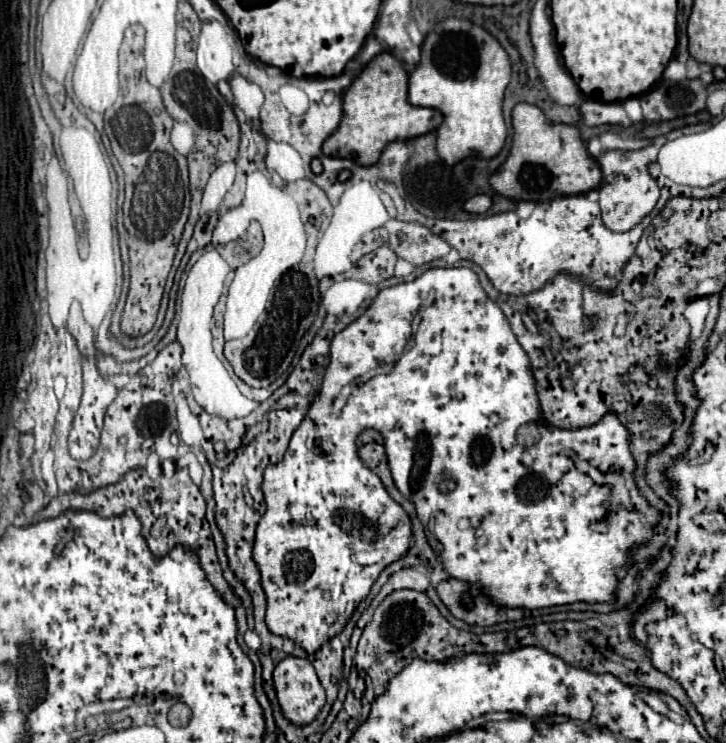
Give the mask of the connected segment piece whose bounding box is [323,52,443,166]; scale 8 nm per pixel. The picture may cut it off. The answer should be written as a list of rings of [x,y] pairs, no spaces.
[[[389,52],[375,56],[353,80],[343,96],[343,120],[339,128],[323,142],[323,154],[349,158],[361,166],[373,166],[383,146],[395,140],[423,136],[439,128],[443,116],[435,108],[415,108],[407,100],[407,72]]]

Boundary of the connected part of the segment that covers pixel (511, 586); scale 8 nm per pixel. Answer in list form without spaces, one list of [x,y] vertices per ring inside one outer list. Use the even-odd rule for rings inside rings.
[[[431,268],[427,272],[423,272],[419,278],[415,278],[413,282],[405,282],[405,284],[397,284],[391,288],[381,290],[375,300],[371,302],[371,306],[355,320],[351,322],[345,330],[341,330],[333,342],[331,342],[331,362],[327,366],[325,378],[323,378],[323,388],[319,392],[319,396],[315,398],[315,402],[311,404],[305,420],[301,422],[301,426],[297,428],[297,432],[291,438],[291,444],[283,456],[281,462],[267,466],[265,476],[263,476],[263,494],[265,494],[265,504],[267,510],[263,514],[263,518],[257,524],[257,536],[255,536],[255,546],[253,546],[253,560],[259,566],[261,572],[261,584],[263,590],[267,594],[267,628],[277,634],[277,636],[287,636],[291,638],[295,644],[299,644],[301,648],[305,648],[309,654],[313,654],[315,650],[319,650],[327,640],[338,635],[345,627],[347,621],[352,616],[354,610],[359,606],[359,602],[369,594],[373,582],[377,580],[377,576],[383,572],[385,566],[389,566],[391,562],[397,562],[399,558],[403,558],[411,546],[413,546],[413,528],[411,528],[411,518],[409,514],[403,510],[401,504],[397,504],[387,490],[383,488],[383,482],[379,480],[379,476],[359,458],[359,452],[355,448],[355,452],[347,452],[347,448],[351,448],[351,444],[357,444],[357,436],[365,430],[365,428],[375,428],[383,434],[385,438],[385,450],[387,450],[387,458],[389,458],[389,466],[391,466],[391,474],[393,480],[397,484],[397,488],[413,500],[415,508],[417,508],[417,516],[423,522],[423,526],[427,526],[427,530],[433,534],[433,538],[441,544],[441,552],[439,556],[443,556],[443,566],[447,568],[447,572],[459,580],[467,580],[477,588],[483,588],[487,592],[487,596],[491,596],[495,602],[507,606],[507,608],[545,608],[545,606],[555,606],[555,604],[573,604],[573,602],[613,602],[615,598],[615,588],[619,578],[625,574],[625,556],[627,550],[633,548],[635,544],[647,542],[647,538],[653,532],[653,526],[657,524],[657,520],[661,518],[659,512],[655,512],[647,500],[639,494],[635,482],[633,482],[633,470],[635,470],[635,462],[631,458],[629,452],[629,436],[627,430],[623,428],[623,424],[619,424],[619,420],[615,420],[615,416],[607,414],[599,424],[587,426],[587,428],[577,428],[577,430],[563,430],[563,428],[555,428],[549,426],[543,416],[541,416],[541,404],[539,404],[539,396],[537,396],[537,382],[535,376],[531,372],[531,362],[527,352],[521,348],[521,344],[517,342],[503,310],[489,300],[489,296],[485,294],[477,274],[469,268]],[[419,314],[419,326],[417,332],[413,334],[413,320]],[[391,364],[391,372],[389,374],[377,374],[373,376],[369,382],[357,386],[351,396],[347,398],[347,404],[343,406],[343,410],[333,416],[329,414],[329,406],[333,404],[333,400],[337,398],[339,390],[351,382],[355,382],[359,376],[379,368]],[[527,422],[535,422],[541,428],[541,440],[533,446],[533,448],[523,448],[515,442],[515,432],[521,424]],[[563,448],[571,448],[573,452],[583,452],[585,460],[589,462],[599,462],[599,468],[605,470],[619,470],[625,480],[627,480],[627,488],[631,492],[631,500],[635,502],[637,510],[635,512],[627,512],[627,510],[619,510],[617,514],[611,514],[609,518],[609,530],[607,532],[597,532],[591,530],[589,524],[601,522],[605,518],[605,504],[609,498],[609,488],[607,486],[595,486],[591,482],[589,476],[581,474],[579,470],[575,470],[573,462],[565,456],[559,454],[559,450]],[[527,450],[527,454],[533,458],[533,462],[527,466],[523,464],[523,452]],[[367,550],[379,550],[383,552],[381,558],[377,562],[363,562],[359,564],[357,560],[351,560],[351,556],[355,556],[355,552],[367,552]]]

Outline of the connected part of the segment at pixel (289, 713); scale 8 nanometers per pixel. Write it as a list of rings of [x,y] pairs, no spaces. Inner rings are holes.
[[[287,656],[285,660],[281,660],[273,672],[273,684],[275,684],[277,700],[281,704],[285,718],[289,718],[297,726],[303,726],[303,724],[309,724],[311,720],[315,720],[315,716],[319,714],[319,710],[325,704],[325,690],[319,682],[317,672],[309,658]]]

